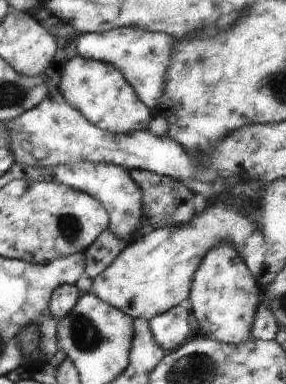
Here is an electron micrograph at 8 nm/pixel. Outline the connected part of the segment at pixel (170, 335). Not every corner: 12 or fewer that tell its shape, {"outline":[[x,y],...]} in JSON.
{"outline":[[189,306],[150,320],[155,340],[173,351],[189,340]]}

